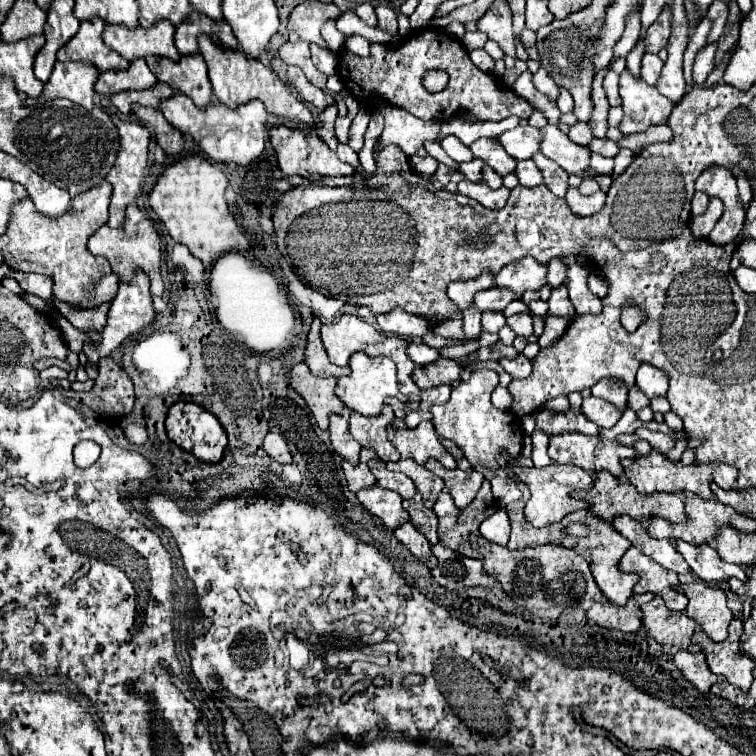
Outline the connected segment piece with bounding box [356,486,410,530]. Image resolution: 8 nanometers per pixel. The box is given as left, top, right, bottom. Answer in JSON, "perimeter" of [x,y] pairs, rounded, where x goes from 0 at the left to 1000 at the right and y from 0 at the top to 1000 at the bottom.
{"perimeter":[[[503,643],[481,646],[474,653],[476,667],[495,683],[500,683],[513,701],[524,701],[526,696],[542,690],[542,683],[532,672],[532,659],[526,651],[505,648]]]}

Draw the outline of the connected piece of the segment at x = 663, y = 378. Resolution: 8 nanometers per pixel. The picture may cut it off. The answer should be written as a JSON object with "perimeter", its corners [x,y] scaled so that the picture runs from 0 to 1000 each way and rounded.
{"perimeter":[[[847,481],[844,487],[844,495],[841,495],[841,511],[862,529],[869,524],[881,524],[881,516],[884,516],[884,497],[860,484],[860,481]]]}

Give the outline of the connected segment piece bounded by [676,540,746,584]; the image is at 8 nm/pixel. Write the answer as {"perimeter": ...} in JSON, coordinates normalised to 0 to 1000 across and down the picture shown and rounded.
{"perimeter":[[[894,714],[894,725],[897,730],[902,730],[905,741],[913,746],[918,759],[937,772],[963,770],[966,765],[987,767],[987,754],[981,754],[974,746],[960,746],[939,720],[918,722],[918,720]]]}

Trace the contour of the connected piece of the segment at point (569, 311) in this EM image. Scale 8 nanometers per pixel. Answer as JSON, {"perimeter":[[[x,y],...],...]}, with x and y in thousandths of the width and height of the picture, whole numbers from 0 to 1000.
{"perimeter":[[[743,376],[741,381],[735,381],[735,384],[730,384],[730,389],[728,389],[728,397],[725,397],[725,415],[720,418],[720,423],[722,421],[728,421],[728,418],[757,418],[759,415],[759,405],[754,402],[754,397],[751,397],[751,392],[749,392],[749,378]]]}

